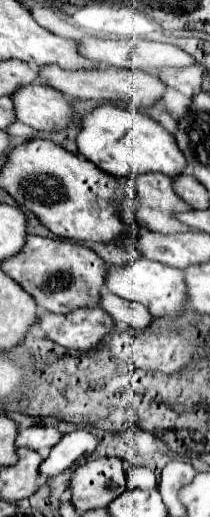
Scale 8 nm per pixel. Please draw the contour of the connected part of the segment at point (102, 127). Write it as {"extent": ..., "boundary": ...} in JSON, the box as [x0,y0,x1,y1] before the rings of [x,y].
{"extent":[76,103,188,179],"boundary":[[[110,103],[96,107],[82,119],[82,131],[76,143],[80,155],[118,179],[128,179],[142,173],[164,173],[168,177],[178,177],[188,165],[184,153],[180,153],[176,145],[174,135],[168,133],[158,121]]]}

